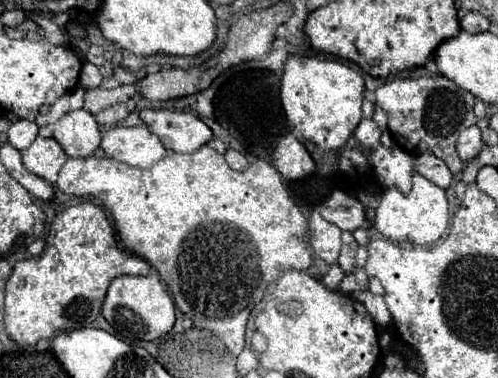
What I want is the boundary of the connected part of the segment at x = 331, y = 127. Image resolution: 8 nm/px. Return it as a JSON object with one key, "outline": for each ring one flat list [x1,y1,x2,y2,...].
{"outline":[[288,55,280,81,280,101,287,126,300,131,304,139,314,141,320,147,344,147,346,139,362,119,362,91,364,81,360,73,342,61]]}

